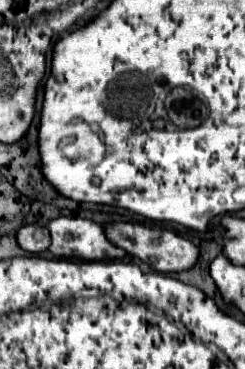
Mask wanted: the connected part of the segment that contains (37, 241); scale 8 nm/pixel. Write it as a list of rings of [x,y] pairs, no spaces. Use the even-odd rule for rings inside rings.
[[[24,225],[18,229],[18,245],[28,253],[42,253],[50,247],[50,231],[38,225]]]

